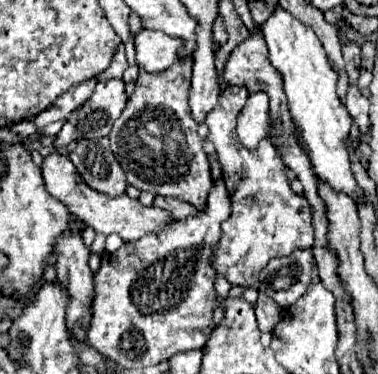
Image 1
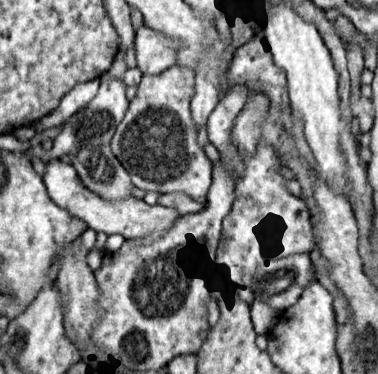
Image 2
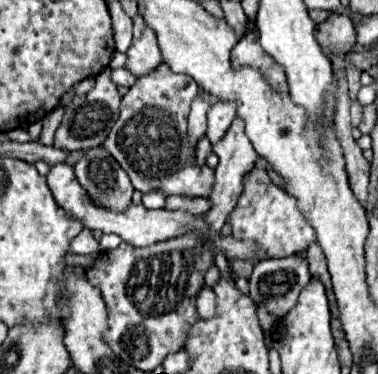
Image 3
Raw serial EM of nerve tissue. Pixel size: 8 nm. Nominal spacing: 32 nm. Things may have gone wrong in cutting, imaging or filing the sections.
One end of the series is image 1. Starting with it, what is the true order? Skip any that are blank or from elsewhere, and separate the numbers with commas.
1, 2, 3

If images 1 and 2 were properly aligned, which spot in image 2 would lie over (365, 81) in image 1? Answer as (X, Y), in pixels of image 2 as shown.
(367, 79)

